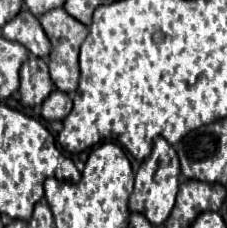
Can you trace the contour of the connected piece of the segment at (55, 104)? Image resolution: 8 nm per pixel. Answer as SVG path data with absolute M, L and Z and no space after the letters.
M54 89L46 101L42 103L42 117L46 121L56 121L56 119L64 119L68 113L72 111L72 99L68 93L62 93L58 89Z

